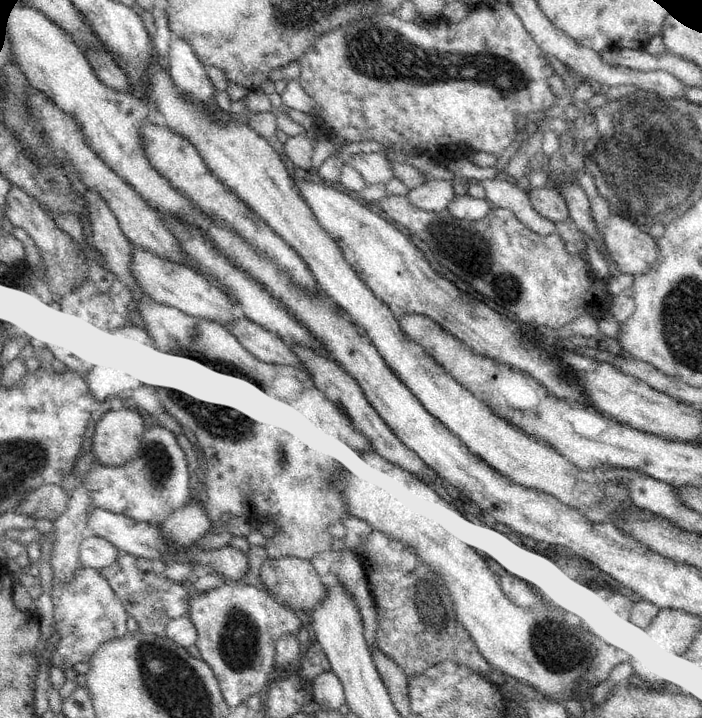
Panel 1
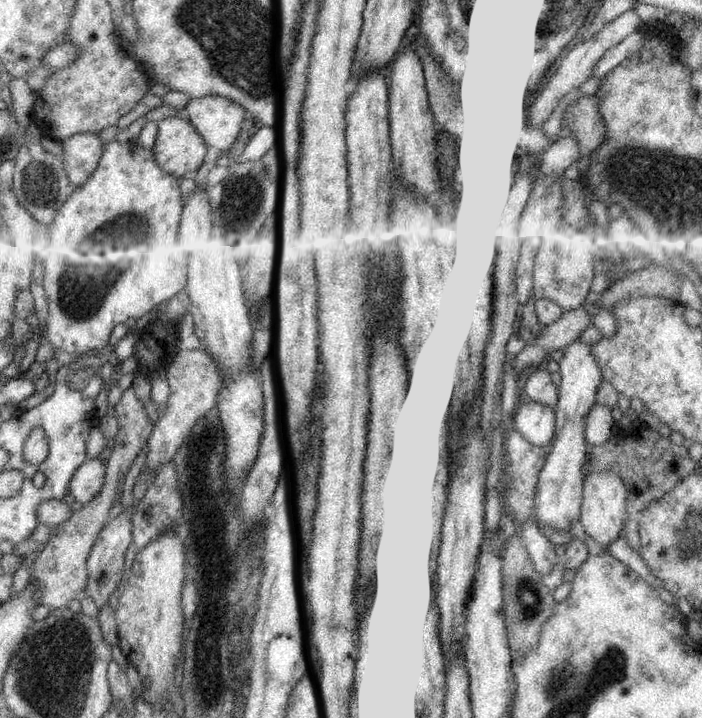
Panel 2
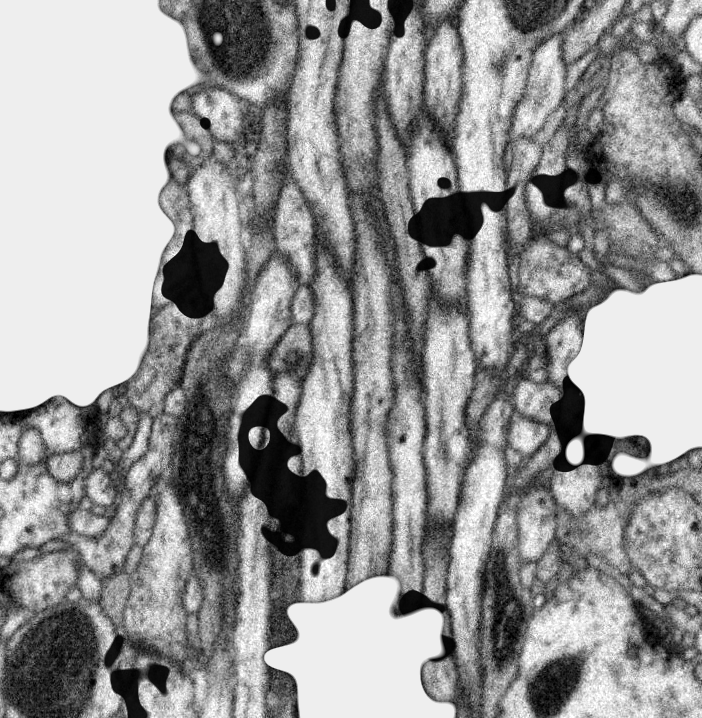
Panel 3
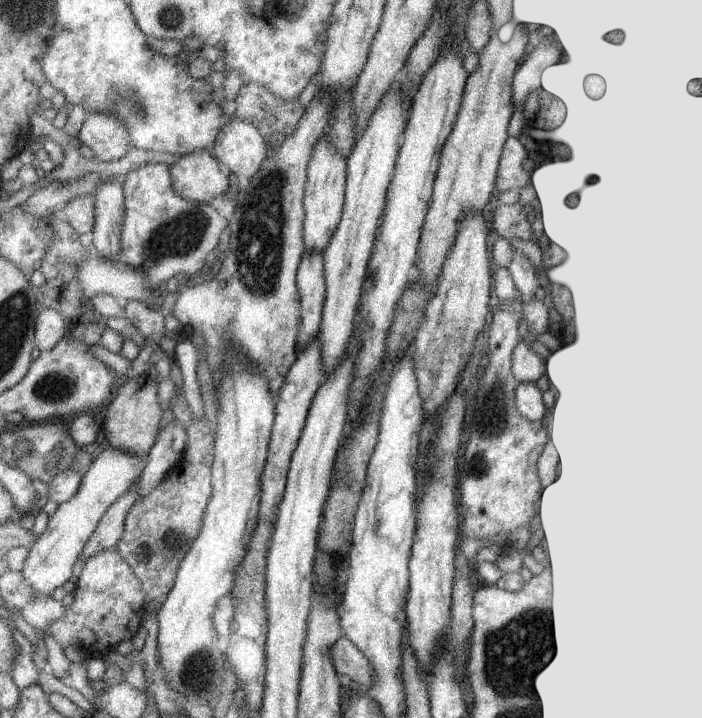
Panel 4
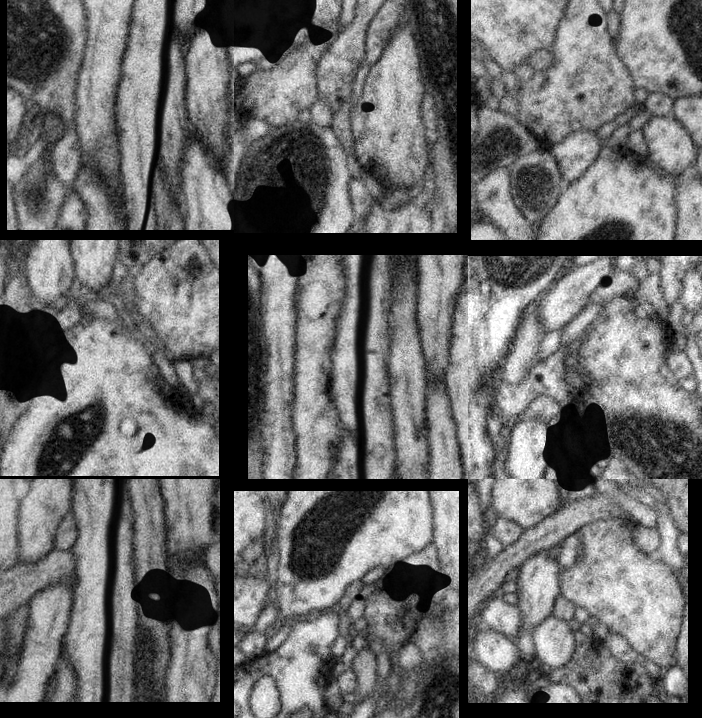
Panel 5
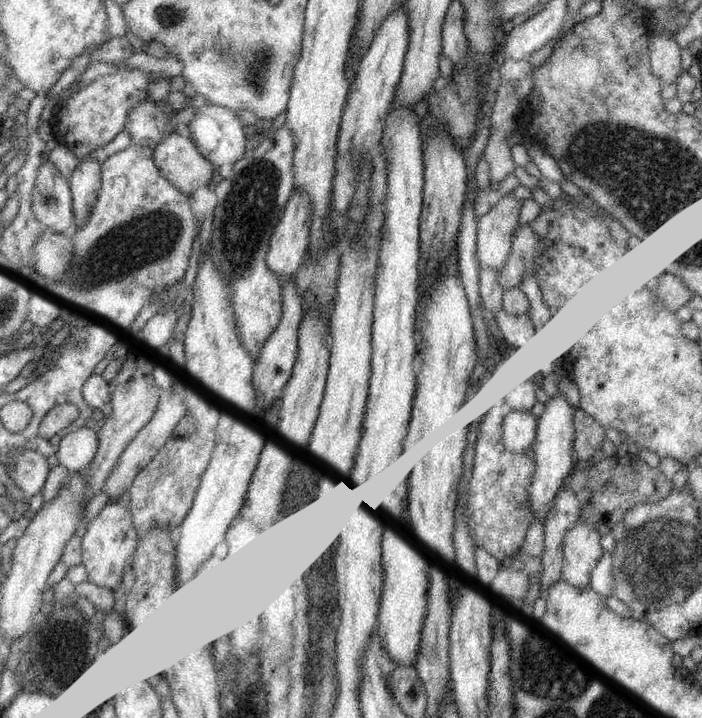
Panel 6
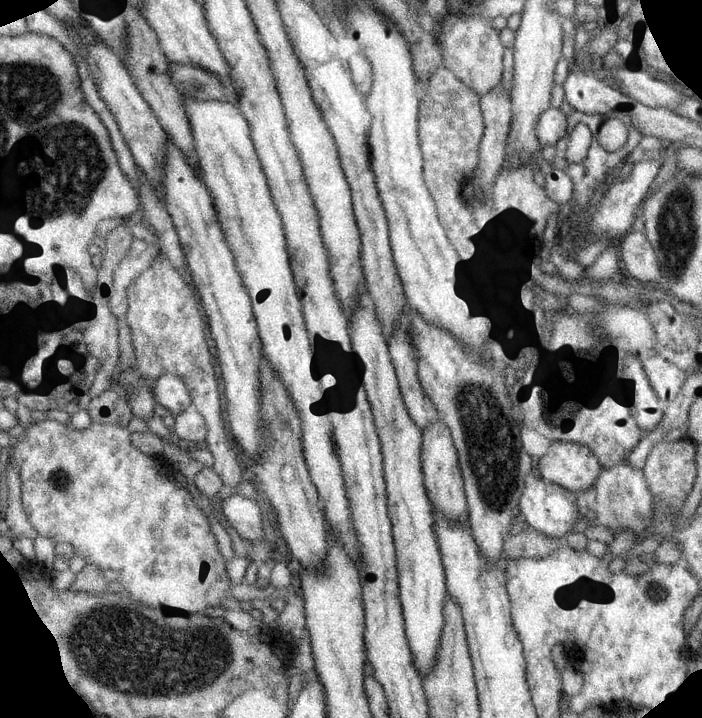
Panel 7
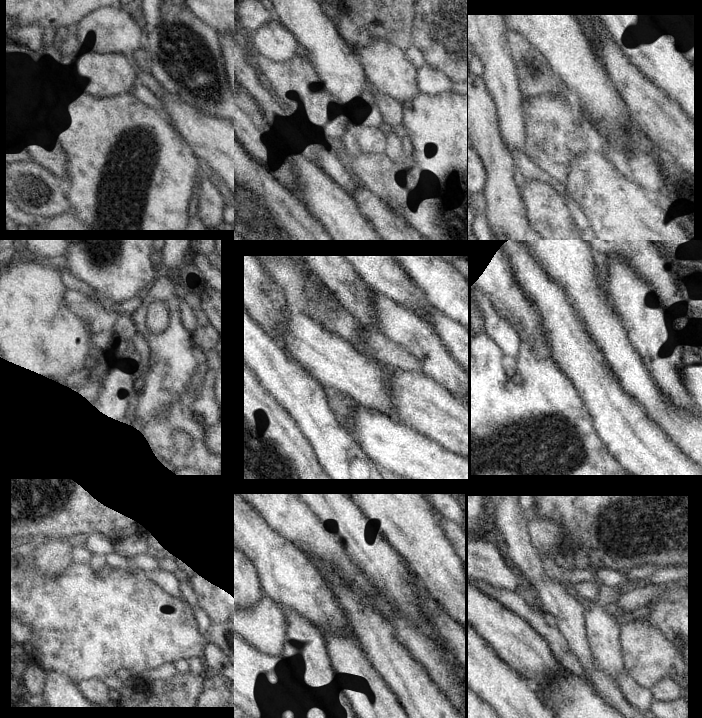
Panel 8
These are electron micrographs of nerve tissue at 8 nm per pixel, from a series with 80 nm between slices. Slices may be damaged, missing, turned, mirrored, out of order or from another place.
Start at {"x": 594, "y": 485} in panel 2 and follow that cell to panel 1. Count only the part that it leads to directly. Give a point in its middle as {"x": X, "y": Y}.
{"x": 631, "y": 248}

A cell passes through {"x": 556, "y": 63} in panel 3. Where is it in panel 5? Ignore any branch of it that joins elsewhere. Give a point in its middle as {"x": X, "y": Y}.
{"x": 524, "y": 348}

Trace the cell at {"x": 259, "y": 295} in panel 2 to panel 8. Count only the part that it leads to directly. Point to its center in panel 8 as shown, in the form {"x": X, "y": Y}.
{"x": 238, "y": 581}

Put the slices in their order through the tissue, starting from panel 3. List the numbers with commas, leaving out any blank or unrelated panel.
3, 5, 2, 8, 6, 7, 4, 1

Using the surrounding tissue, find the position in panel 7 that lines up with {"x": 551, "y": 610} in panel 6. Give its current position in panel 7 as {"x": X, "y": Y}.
{"x": 76, "y": 248}

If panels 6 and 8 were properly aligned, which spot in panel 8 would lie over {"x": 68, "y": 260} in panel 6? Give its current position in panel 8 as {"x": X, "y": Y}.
{"x": 96, "y": 222}

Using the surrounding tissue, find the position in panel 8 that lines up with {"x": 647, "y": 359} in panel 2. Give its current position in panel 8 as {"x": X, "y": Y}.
{"x": 93, "y": 631}

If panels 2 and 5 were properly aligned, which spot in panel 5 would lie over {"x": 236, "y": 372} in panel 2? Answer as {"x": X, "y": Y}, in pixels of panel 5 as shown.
{"x": 4, "y": 599}

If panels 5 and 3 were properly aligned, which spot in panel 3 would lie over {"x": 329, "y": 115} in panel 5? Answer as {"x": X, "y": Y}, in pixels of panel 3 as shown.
{"x": 99, "y": 600}

